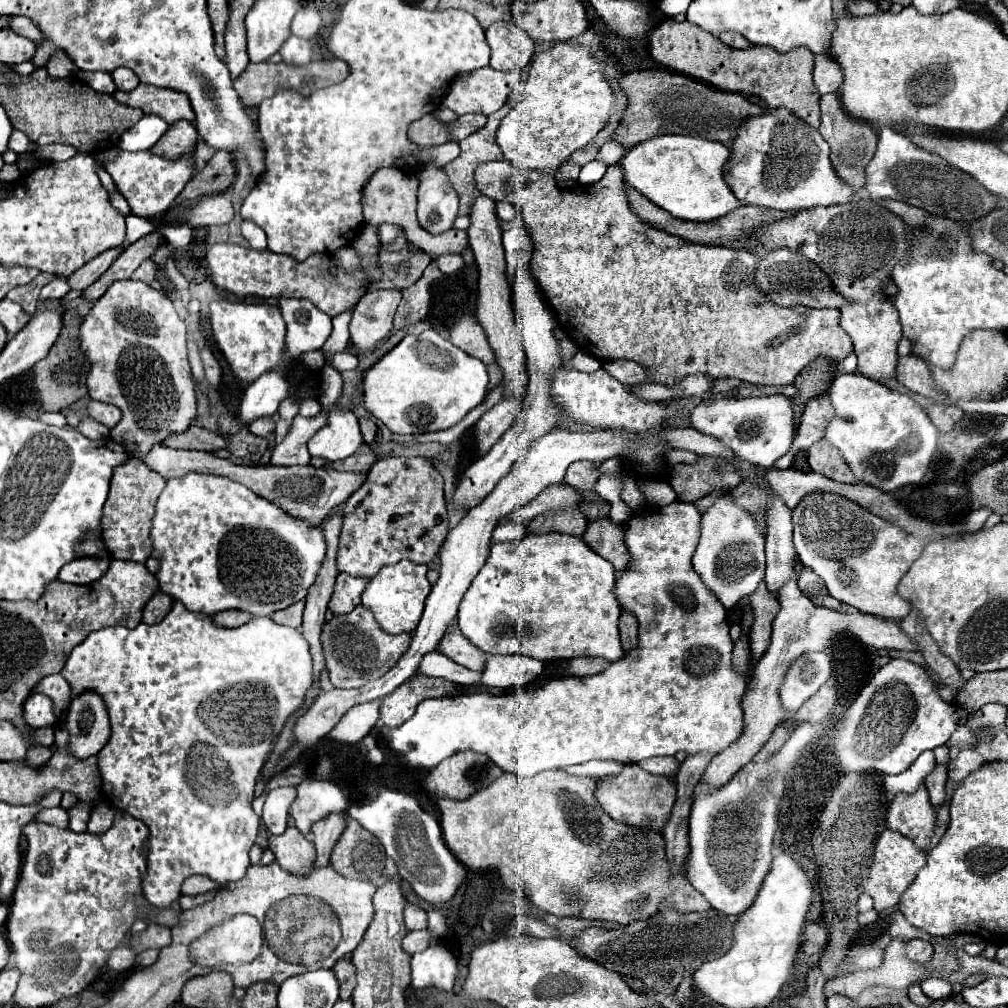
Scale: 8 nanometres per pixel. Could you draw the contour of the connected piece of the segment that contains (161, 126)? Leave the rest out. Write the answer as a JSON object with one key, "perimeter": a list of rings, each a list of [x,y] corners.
{"perimeter":[[[145,115],[135,127],[123,133],[119,147],[125,151],[143,151],[151,149],[153,143],[169,129],[167,121],[163,121],[159,115]]]}

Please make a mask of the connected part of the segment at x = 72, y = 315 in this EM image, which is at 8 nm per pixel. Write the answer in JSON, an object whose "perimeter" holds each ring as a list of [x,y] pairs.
{"perimeter":[[[67,309],[63,319],[65,319],[65,325],[63,325],[57,341],[53,343],[51,351],[47,353],[45,359],[41,359],[35,365],[35,385],[37,385],[39,399],[41,399],[45,411],[63,411],[87,395],[85,377],[89,373],[89,361],[85,359],[83,351],[79,349],[79,325],[83,323],[83,317],[77,315],[75,309]]]}

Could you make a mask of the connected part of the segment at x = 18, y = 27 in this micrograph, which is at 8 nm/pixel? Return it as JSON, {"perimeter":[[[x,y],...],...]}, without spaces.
{"perimeter":[[[11,17],[11,29],[35,43],[43,43],[43,31],[27,17]]]}

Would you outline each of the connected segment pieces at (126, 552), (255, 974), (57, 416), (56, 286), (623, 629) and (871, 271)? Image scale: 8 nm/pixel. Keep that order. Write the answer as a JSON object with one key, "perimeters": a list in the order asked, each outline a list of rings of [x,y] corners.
{"perimeters":[[[[129,457],[125,463],[115,467],[109,487],[109,497],[103,507],[101,529],[103,543],[111,559],[145,563],[151,555],[151,519],[155,515],[155,503],[165,487],[165,479],[145,465],[143,459]]],[[[265,945],[261,955],[259,955],[259,959],[255,959],[253,963],[243,965],[243,967],[229,967],[229,973],[233,975],[235,985],[249,987],[249,985],[259,983],[259,981],[273,981],[273,983],[281,985],[285,979],[289,979],[289,977],[293,977],[297,973],[303,973],[307,969],[309,967],[305,967],[305,965],[291,965],[291,963],[281,961]]],[[[43,413],[43,415],[39,415],[39,419],[41,419],[43,423],[49,423],[49,425],[69,427],[69,425],[67,425],[67,419],[65,419],[63,413]]],[[[55,277],[53,281],[49,281],[43,291],[41,291],[41,299],[61,299],[69,293],[69,281],[65,277]]],[[[623,611],[619,619],[619,633],[621,633],[621,643],[625,651],[631,651],[633,645],[637,643],[637,619],[635,615]]],[[[875,201],[813,207],[775,223],[775,227],[771,227],[771,239],[767,239],[763,247],[755,247],[755,253],[763,255],[779,247],[803,251],[803,255],[819,263],[819,267],[831,275],[835,291],[849,299],[849,305],[841,309],[841,327],[855,345],[855,355],[859,359],[857,371],[875,381],[895,379],[901,323],[883,287],[891,279],[891,267],[907,257],[909,243],[905,239],[905,223]]]]}

